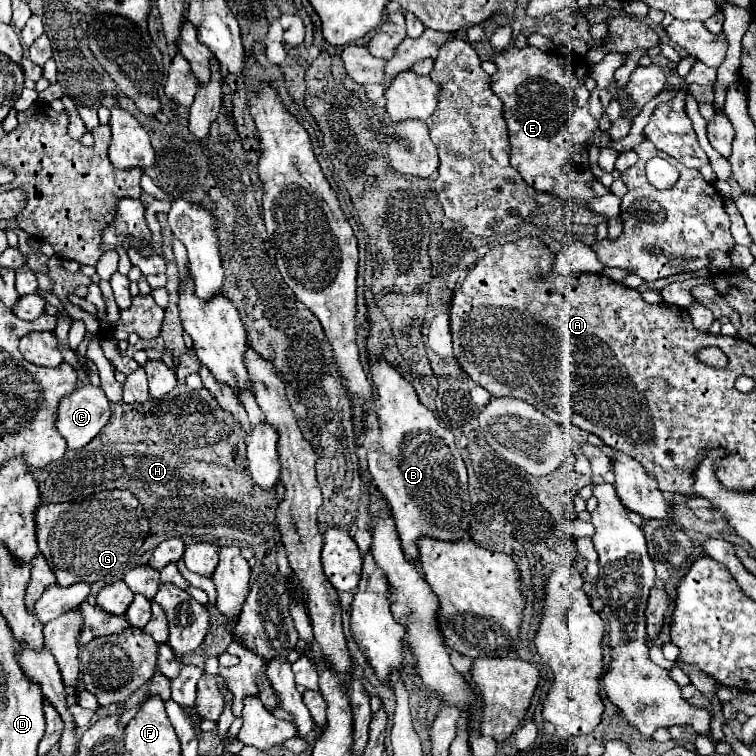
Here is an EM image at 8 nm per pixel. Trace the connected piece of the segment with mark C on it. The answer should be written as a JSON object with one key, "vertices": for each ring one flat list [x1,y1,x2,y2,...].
{"vertices":[[86,384,60,400,56,428,68,448,86,446,110,420,110,404,102,388]]}

